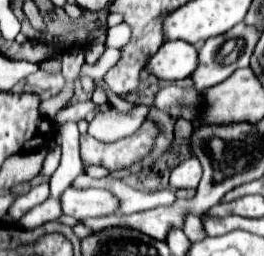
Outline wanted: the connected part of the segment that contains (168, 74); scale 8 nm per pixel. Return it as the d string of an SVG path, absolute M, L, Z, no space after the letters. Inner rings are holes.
M183 40L163 42L161 50L147 60L147 72L161 80L183 80L197 68L197 46Z

